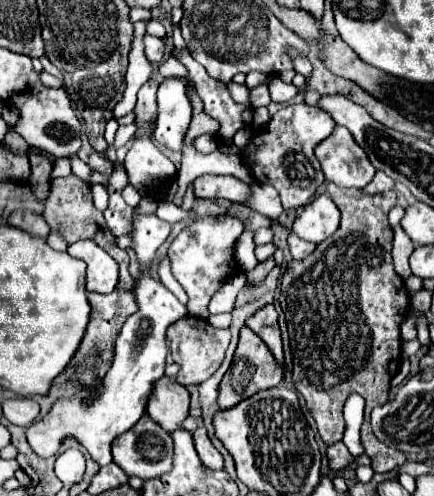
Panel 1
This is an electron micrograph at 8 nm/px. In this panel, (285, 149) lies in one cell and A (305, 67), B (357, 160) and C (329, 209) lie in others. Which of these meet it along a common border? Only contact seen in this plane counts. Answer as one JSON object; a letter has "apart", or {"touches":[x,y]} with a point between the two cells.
{"A":"apart","B":{"touches":[317,157]},"C":{"touches":[306,204]}}

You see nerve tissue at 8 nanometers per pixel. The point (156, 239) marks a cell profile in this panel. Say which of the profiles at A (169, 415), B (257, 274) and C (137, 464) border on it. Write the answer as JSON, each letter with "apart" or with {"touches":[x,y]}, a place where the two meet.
{"A":{"touches":[150,392]},"B":"apart","C":{"touches":[121,435]}}

